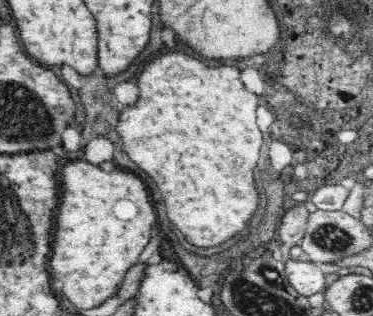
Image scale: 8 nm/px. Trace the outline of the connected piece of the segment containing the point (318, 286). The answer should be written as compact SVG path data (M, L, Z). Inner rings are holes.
M289 258L284 267L287 280L301 296L313 296L325 288L326 272L322 271L315 262Z

